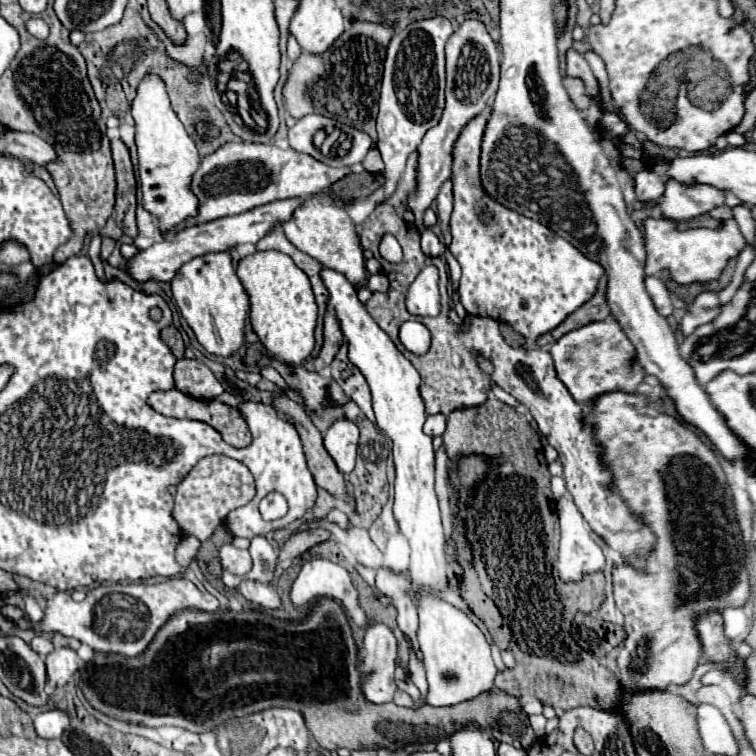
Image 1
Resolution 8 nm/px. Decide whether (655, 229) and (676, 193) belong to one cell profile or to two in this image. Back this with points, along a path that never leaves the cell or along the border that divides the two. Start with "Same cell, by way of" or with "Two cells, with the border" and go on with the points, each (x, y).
Two cells, with the border (657, 215), (659, 217), (665, 218), (666, 220), (675, 221), (675, 223), (677, 224)

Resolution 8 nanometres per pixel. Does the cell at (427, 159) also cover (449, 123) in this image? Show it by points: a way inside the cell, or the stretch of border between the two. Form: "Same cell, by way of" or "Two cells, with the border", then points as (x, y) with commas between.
Same cell, by way of (438, 142)

